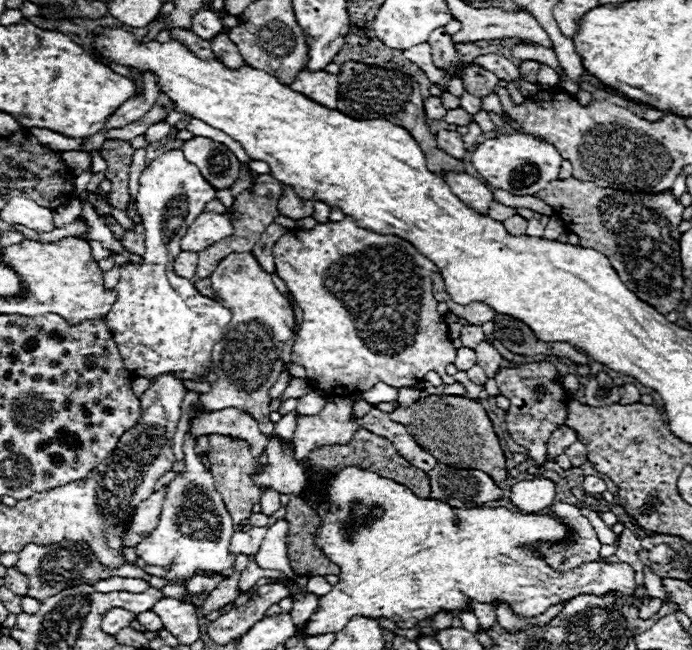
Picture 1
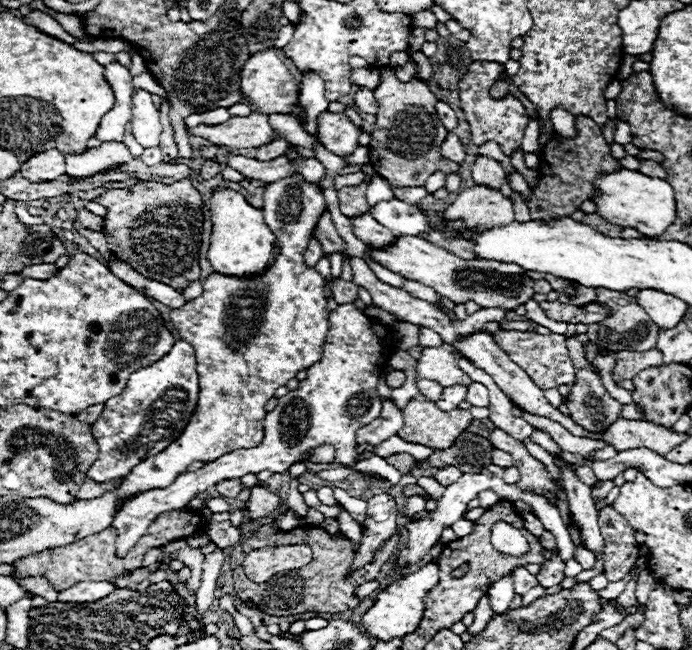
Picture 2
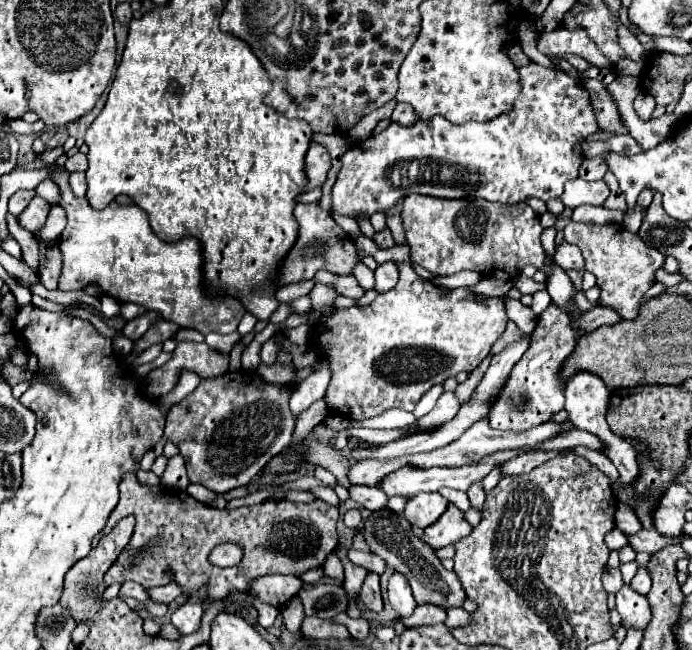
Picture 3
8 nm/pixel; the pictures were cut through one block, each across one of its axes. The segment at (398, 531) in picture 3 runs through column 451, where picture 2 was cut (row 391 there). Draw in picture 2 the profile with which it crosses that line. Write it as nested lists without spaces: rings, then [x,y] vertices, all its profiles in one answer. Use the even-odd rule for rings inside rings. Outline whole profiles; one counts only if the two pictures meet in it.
[[[568,338],[566,340],[566,348],[568,348],[568,354],[570,354],[570,360],[574,364],[574,370],[576,370],[576,382],[574,382],[574,388],[568,396],[568,410],[570,410],[570,416],[572,420],[576,420],[576,424],[588,428],[588,430],[604,430],[608,428],[608,424],[612,424],[614,420],[620,418],[620,410],[622,410],[622,404],[618,400],[614,400],[606,388],[602,386],[600,378],[588,368],[588,360],[584,358],[584,346],[576,340],[576,338]]]

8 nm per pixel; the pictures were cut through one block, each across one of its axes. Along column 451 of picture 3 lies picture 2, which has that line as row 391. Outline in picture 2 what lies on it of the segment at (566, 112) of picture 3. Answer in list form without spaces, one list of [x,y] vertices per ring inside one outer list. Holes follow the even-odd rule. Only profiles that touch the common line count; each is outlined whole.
[[[178,340],[172,350],[152,366],[132,372],[122,394],[108,400],[100,418],[92,424],[92,434],[100,444],[100,456],[88,470],[94,482],[124,478],[138,462],[162,452],[186,428],[198,402],[198,372],[194,348]]]

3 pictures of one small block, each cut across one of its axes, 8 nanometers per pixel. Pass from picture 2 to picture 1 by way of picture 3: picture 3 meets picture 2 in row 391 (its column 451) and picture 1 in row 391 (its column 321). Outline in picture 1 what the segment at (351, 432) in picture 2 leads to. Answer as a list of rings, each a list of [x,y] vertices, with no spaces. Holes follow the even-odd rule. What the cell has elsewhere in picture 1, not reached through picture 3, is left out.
[[[344,218],[342,222],[326,222],[326,224],[318,224],[314,226],[312,230],[288,230],[284,236],[278,238],[278,242],[274,244],[272,248],[272,256],[274,256],[274,262],[276,262],[276,274],[284,280],[284,284],[290,288],[294,300],[298,302],[298,306],[302,308],[302,326],[298,330],[298,338],[292,346],[292,356],[290,356],[290,362],[294,364],[300,364],[306,368],[306,374],[308,374],[308,382],[312,384],[312,388],[324,392],[326,396],[348,396],[350,392],[368,392],[374,384],[378,382],[384,382],[384,384],[390,384],[394,388],[404,388],[404,386],[414,386],[418,380],[424,378],[424,374],[428,370],[436,370],[442,378],[444,385],[453,384],[454,382],[461,383],[469,395],[470,399],[477,399],[479,393],[484,389],[484,385],[476,385],[472,383],[467,373],[464,371],[458,371],[455,375],[450,376],[446,374],[446,364],[454,362],[456,358],[456,348],[452,346],[452,340],[448,336],[448,324],[444,322],[444,318],[438,314],[436,310],[436,300],[432,296],[432,272],[438,272],[438,268],[434,266],[432,260],[428,260],[424,254],[420,254],[410,242],[398,238],[398,236],[392,236],[392,234],[376,234],[376,232],[370,232],[370,230],[364,230],[364,228],[358,228],[356,220],[352,218]]]

